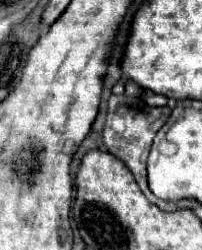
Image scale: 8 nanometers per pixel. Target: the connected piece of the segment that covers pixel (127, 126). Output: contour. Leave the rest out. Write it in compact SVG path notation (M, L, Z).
M112 95L108 99L108 119L106 119L106 125L104 125L104 145L106 145L110 155L120 159L132 171L136 183L140 185L142 193L150 199L150 203L156 203L156 201L154 201L154 195L148 189L148 181L146 181L148 143L152 143L156 131L166 123L168 117L170 117L168 107L150 107L150 105L146 105L146 101L142 97Z

